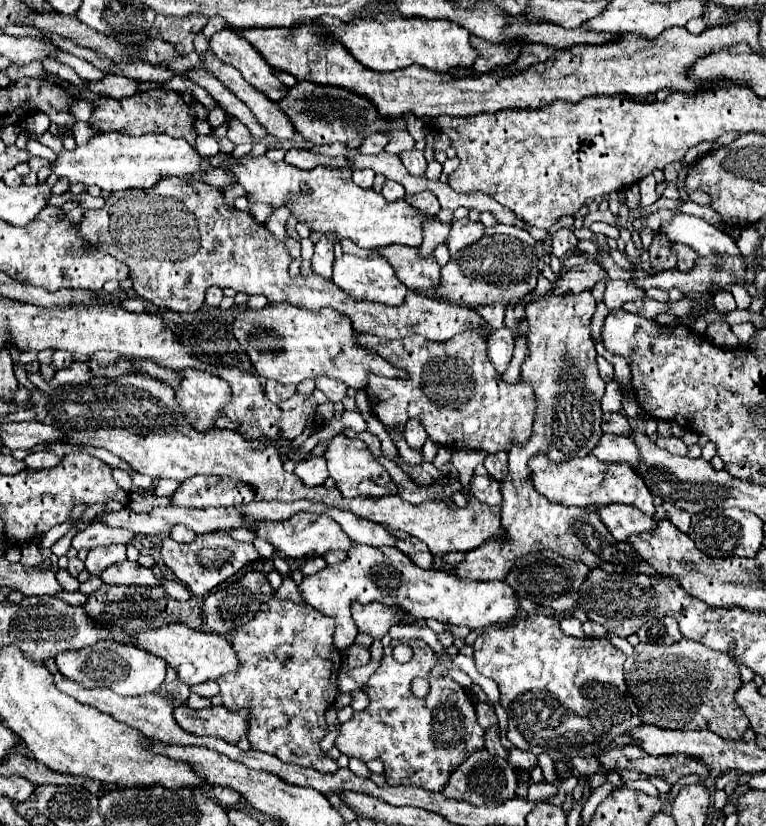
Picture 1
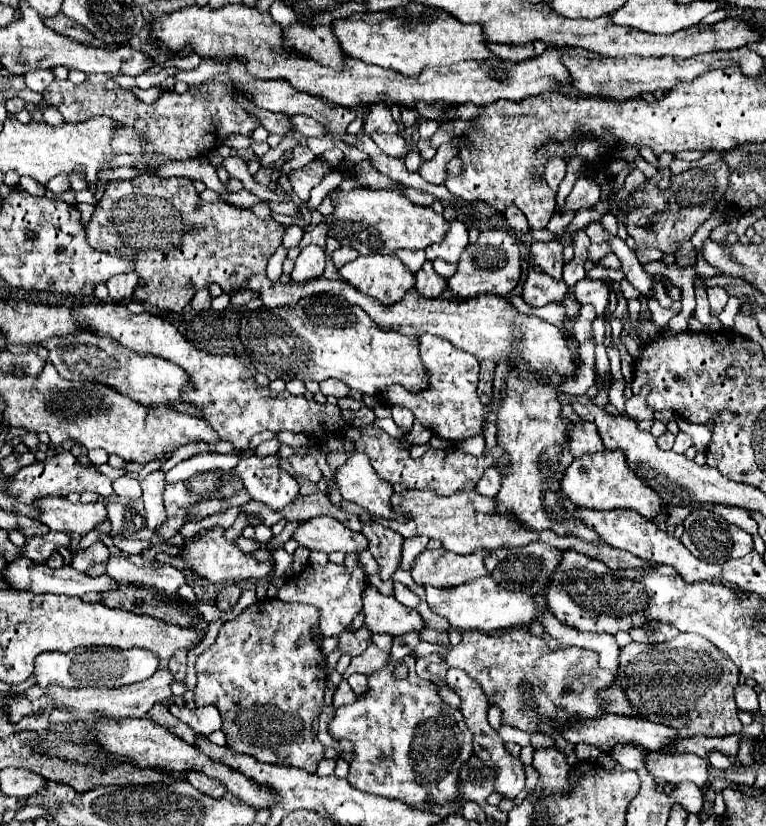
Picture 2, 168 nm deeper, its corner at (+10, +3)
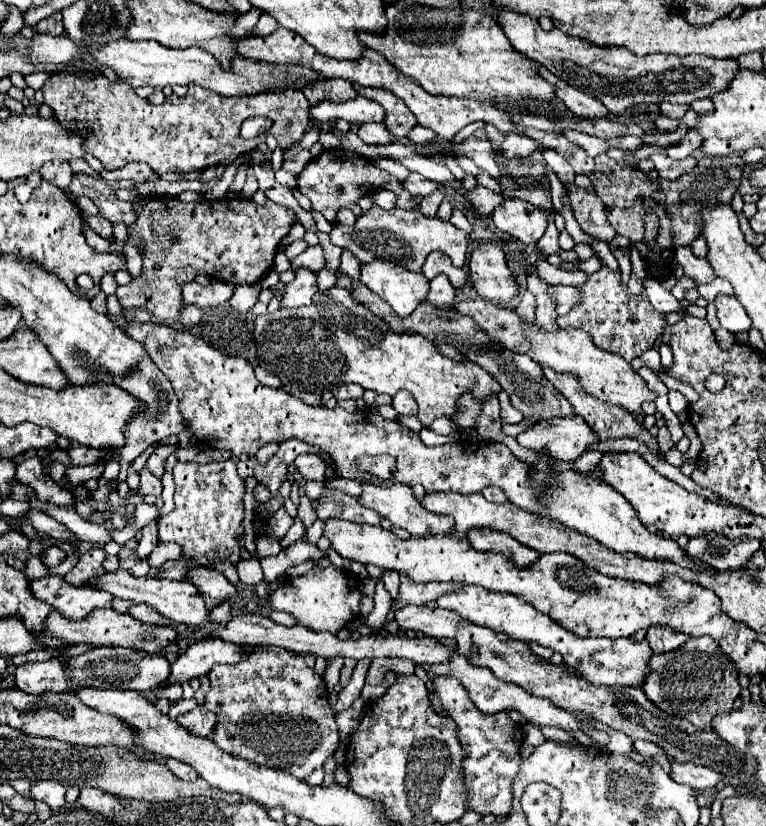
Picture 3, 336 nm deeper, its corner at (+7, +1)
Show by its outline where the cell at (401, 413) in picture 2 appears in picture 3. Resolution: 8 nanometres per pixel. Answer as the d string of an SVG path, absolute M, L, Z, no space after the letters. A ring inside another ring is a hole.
M398 391L392 397L392 407L398 411L398 415L416 415L416 399L408 391Z

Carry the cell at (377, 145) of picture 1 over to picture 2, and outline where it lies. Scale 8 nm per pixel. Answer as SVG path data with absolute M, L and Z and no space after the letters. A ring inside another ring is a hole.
M375 103L371 105L369 113L364 119L363 131L371 136L374 132L383 131L383 133L399 133L397 123L393 121L391 109L384 103Z

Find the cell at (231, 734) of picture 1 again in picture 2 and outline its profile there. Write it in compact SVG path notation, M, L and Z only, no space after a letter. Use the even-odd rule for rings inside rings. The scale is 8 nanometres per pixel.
M175 703L169 705L169 711L183 723L187 723L189 727L193 727L197 733L201 735L209 735L213 731L221 729L221 715L219 709L215 705L207 705L207 707L197 707L197 709L187 709L187 707L179 707Z

